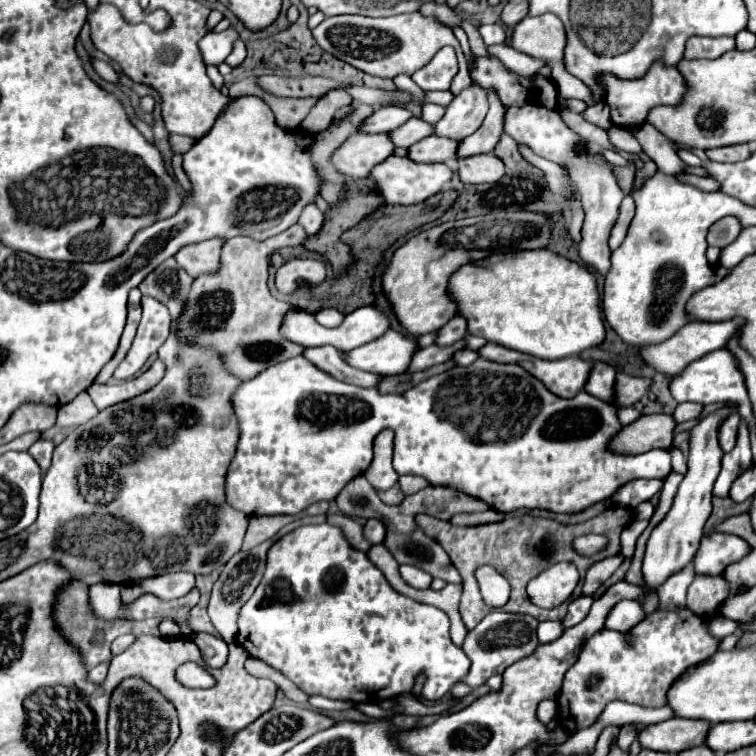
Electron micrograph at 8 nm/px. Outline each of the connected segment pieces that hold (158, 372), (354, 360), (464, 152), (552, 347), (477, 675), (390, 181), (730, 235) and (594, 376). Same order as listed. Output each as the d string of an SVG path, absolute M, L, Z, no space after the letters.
M156 360L144 374L126 380L126 382L118 382L118 384L92 384L88 388L88 394L92 398L92 402L96 404L98 410L114 406L118 402L130 400L138 394L148 392L152 386L156 386L160 382L160 378L164 378L164 362Z
M388 330L382 338L348 352L348 364L374 374L402 374L408 370L418 342L402 332Z
M488 92L490 110L486 114L484 124L468 138L460 142L458 156L472 156L472 154L488 154L494 150L494 146L500 140L502 128L504 128L504 106L498 102L496 92Z
M550 250L500 252L466 264L452 274L448 292L458 302L460 314L468 320L470 334L544 360L578 356L586 348L600 346L606 338L596 276L588 268Z
M494 610L490 612L472 632L468 632L464 640L464 654L470 658L470 670L468 674L460 680L472 688L482 686L492 674L502 674L510 664L518 662L520 658L530 656L538 648L538 638L536 638L536 628L538 620L528 614L508 614Z
M392 156L386 162L372 168L370 178L374 178L380 186L380 194L386 204L420 204L430 196L438 194L444 184L452 180L456 172L444 162L414 162L408 156Z
M724 216L712 224L712 228L708 232L708 246L724 248L738 238L740 230L742 230L742 226L736 216Z
M598 362L592 368L584 390L588 394L594 394L596 398L608 402L608 404L614 404L614 382L616 382L616 370L608 364Z

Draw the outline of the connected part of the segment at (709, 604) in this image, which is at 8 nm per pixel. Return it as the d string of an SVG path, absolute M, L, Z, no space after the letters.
M696 576L692 586L688 588L688 608L696 614L710 618L716 614L716 608L724 602L731 593L728 582L718 576Z

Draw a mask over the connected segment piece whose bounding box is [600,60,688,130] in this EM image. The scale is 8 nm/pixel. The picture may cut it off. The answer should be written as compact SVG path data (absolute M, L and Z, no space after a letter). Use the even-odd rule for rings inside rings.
M662 60L652 64L642 78L636 80L620 80L614 74L600 74L600 86L604 86L604 102L610 106L610 120L620 128L638 128L646 122L648 110L656 106L678 106L686 94L684 76L676 66L666 66Z

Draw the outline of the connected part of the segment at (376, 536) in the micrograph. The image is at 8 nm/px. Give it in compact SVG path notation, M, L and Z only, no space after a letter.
M372 518L372 520L366 522L366 526L364 526L364 536L366 536L366 540L368 540L370 544L380 544L380 542L384 540L384 534L386 534L386 528L384 528L384 524L382 524L380 520Z

